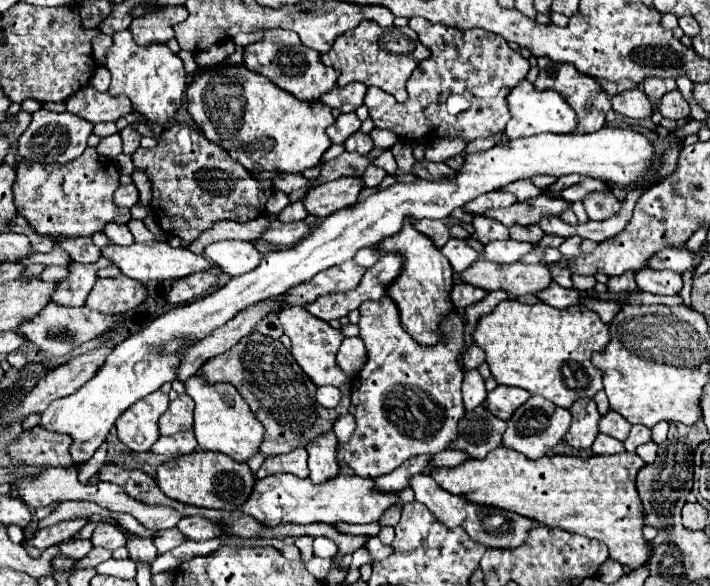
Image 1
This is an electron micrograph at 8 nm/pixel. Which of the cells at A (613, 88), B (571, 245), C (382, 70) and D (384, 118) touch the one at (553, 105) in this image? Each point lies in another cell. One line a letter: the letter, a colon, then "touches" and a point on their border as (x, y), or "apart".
A: apart
B: apart
C: apart
D: touches (509, 106)

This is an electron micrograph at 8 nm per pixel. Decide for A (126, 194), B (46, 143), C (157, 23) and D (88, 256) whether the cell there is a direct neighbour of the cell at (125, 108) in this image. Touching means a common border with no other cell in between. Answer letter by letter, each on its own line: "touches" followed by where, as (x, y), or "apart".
A: apart
B: touches (81, 117)
C: apart
D: apart

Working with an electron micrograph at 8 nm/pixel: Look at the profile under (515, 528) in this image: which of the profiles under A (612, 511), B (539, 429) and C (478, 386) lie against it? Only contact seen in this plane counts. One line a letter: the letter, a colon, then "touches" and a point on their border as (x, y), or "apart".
A: touches (480, 503)
B: apart
C: apart

